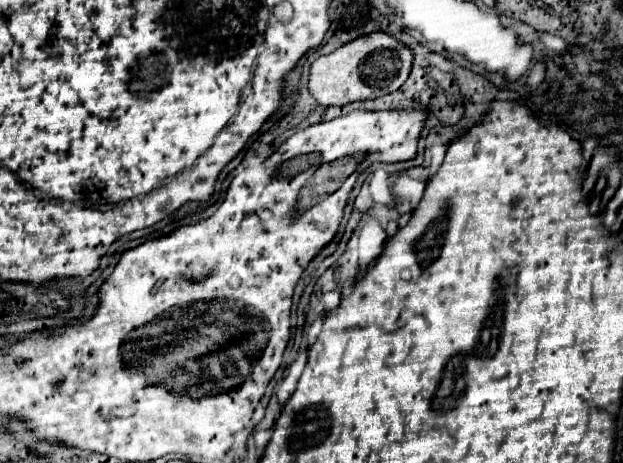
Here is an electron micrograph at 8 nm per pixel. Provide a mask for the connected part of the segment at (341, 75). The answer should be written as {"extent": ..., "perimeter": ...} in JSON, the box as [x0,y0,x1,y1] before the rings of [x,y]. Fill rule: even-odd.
{"extent":[308,32,412,108],"perimeter":[[[384,32],[364,34],[340,46],[332,54],[320,56],[316,62],[312,62],[308,76],[308,92],[322,108],[344,106],[356,100],[374,100],[398,90],[406,82],[410,66],[412,52],[402,42]]]}

